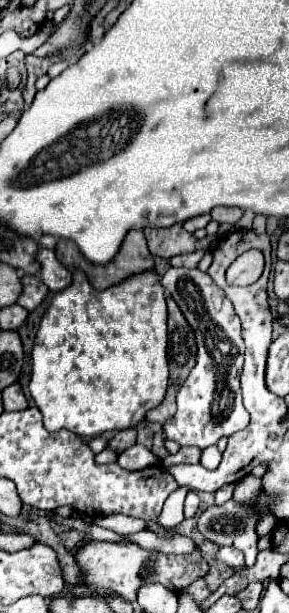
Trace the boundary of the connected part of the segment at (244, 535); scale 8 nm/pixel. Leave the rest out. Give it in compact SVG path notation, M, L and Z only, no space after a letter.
M260 490L258 498L254 504L246 506L246 504L240 504L236 500L228 500L226 504L222 506L210 506L206 508L200 518L198 518L198 532L208 538L210 542L214 542L216 546L234 546L234 548L240 548L246 556L246 566L252 566L252 562L256 560L256 554L258 554L258 534L256 534L256 526L258 522L262 520L264 514L270 514L270 504L272 504L272 498L268 498L268 494L264 494Z

